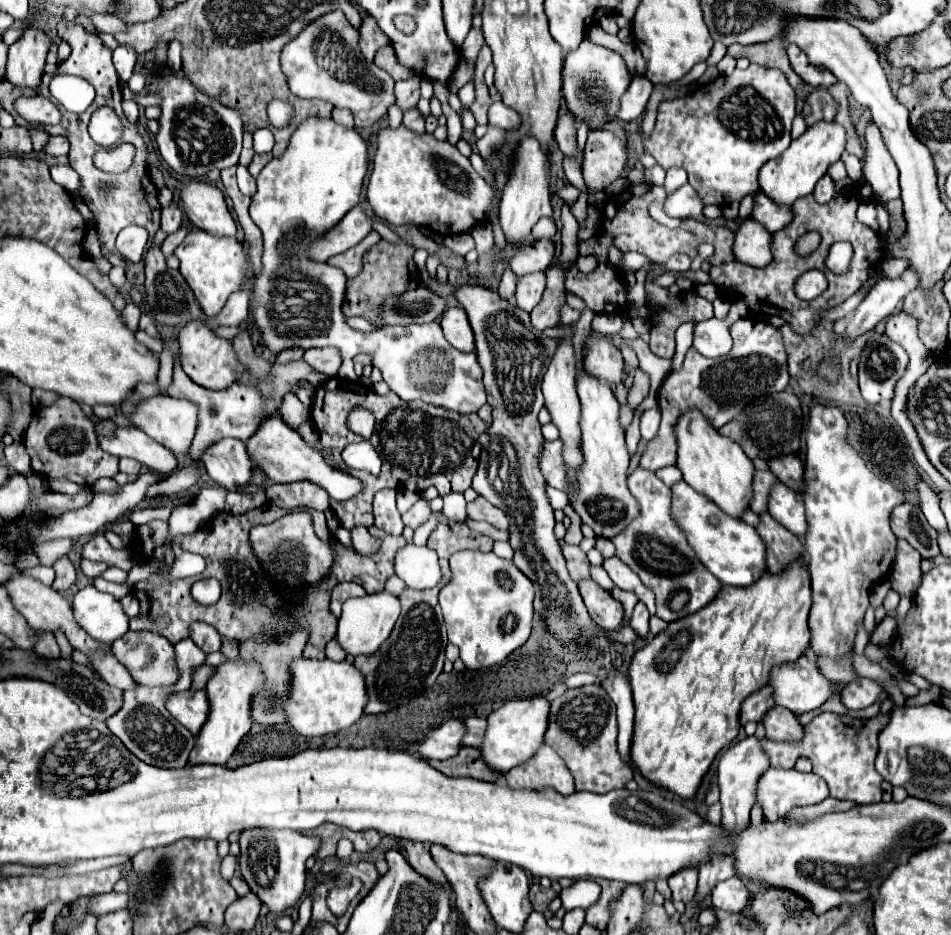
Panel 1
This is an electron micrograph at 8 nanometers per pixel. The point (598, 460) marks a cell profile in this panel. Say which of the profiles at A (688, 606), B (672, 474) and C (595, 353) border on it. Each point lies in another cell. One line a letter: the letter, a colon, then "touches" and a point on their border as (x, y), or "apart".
A: touches (639, 508)
B: apart
C: touches (597, 379)

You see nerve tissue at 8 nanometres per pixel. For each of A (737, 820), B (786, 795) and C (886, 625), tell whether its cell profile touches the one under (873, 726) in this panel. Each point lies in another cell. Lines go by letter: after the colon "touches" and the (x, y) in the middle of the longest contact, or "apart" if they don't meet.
A: touches (764, 754)
B: touches (824, 781)
C: apart

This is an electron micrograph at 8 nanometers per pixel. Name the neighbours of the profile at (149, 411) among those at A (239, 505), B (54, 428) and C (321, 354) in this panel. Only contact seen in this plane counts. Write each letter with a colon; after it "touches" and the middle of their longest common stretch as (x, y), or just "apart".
A: apart
B: apart
C: apart

